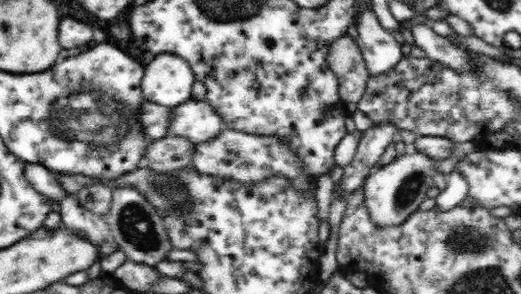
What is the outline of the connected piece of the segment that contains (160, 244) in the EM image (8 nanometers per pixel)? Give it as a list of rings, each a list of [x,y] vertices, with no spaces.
[[[115,186],[112,189],[112,203],[107,219],[110,233],[126,258],[139,264],[155,267],[173,250],[171,239],[165,228],[163,216],[134,186]]]

